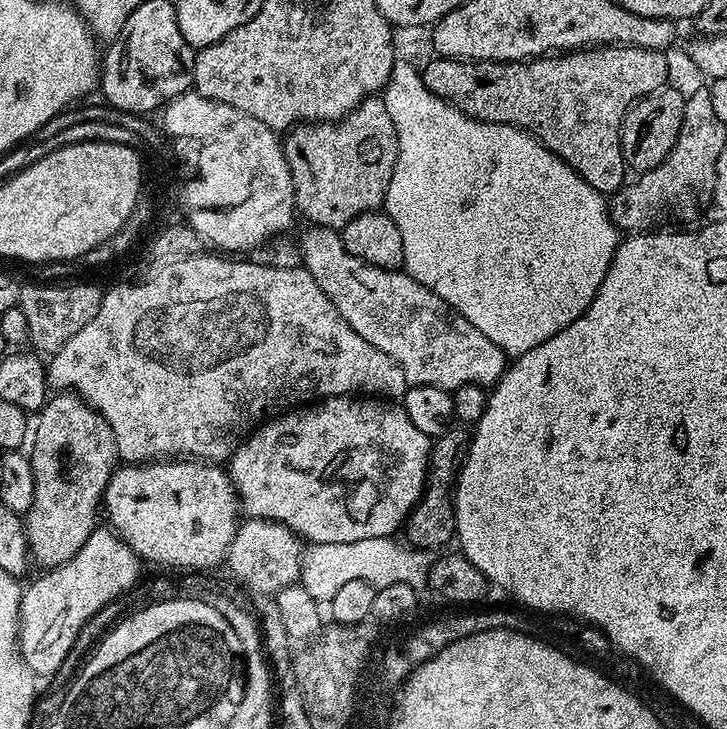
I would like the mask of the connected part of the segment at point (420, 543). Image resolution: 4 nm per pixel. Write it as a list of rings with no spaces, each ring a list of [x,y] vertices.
[[[453,430],[435,437],[432,454],[428,462],[428,482],[424,485],[424,493],[420,495],[420,503],[413,508],[406,521],[407,539],[415,547],[425,550],[437,550],[443,544],[452,544],[456,534],[456,510],[454,507],[454,489],[456,477],[460,475],[460,467],[468,457],[470,436],[467,431]]]

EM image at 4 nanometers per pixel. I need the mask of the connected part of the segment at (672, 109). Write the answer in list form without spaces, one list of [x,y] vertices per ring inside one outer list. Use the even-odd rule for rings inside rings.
[[[665,86],[657,92],[636,101],[627,114],[624,115],[624,124],[620,128],[620,149],[624,155],[624,163],[633,173],[639,174],[654,170],[670,154],[678,134],[682,130],[684,117],[685,93],[679,92],[673,86]]]

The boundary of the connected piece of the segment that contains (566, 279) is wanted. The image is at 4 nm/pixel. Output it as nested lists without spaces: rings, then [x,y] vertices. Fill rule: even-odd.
[[[396,61],[392,68],[392,79],[384,87],[382,99],[398,134],[398,162],[386,190],[383,207],[394,226],[398,226],[398,234],[402,234],[403,271],[434,294],[438,294],[438,298],[445,300],[459,316],[466,318],[470,326],[474,326],[474,330],[482,330],[482,334],[486,334],[486,338],[490,338],[490,342],[502,349],[508,358],[526,354],[534,350],[534,346],[542,346],[546,338],[554,338],[554,334],[570,326],[570,322],[578,319],[590,306],[590,302],[594,302],[608,273],[608,267],[612,265],[612,256],[622,239],[621,229],[612,220],[605,193],[594,190],[594,186],[587,184],[565,160],[558,158],[530,132],[509,124],[475,120],[450,102],[438,98],[438,94],[425,86],[424,77],[418,68],[407,62]]]

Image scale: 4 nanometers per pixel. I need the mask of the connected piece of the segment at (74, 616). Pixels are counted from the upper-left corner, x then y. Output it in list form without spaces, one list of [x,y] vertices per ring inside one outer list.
[[[97,526],[74,558],[47,574],[40,574],[44,576],[21,591],[18,656],[22,663],[37,677],[52,677],[60,670],[70,646],[74,646],[78,630],[82,630],[102,606],[137,587],[140,567],[140,557],[121,536],[111,527]]]

